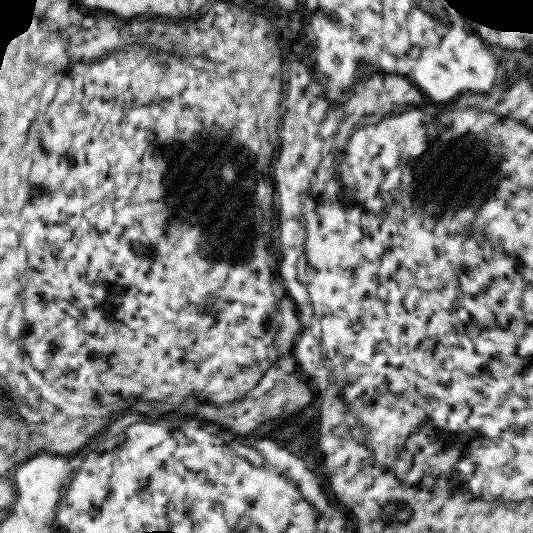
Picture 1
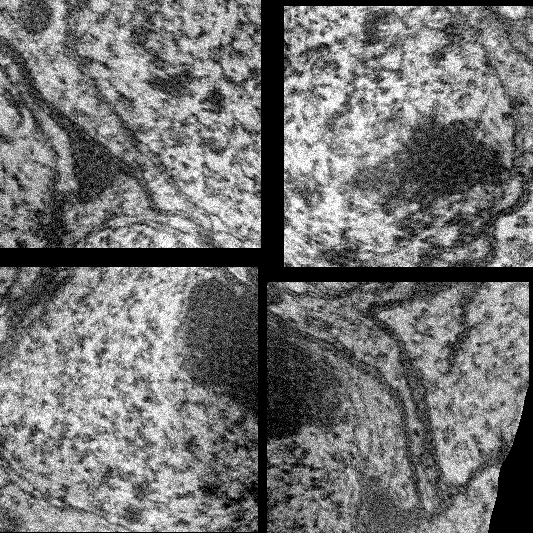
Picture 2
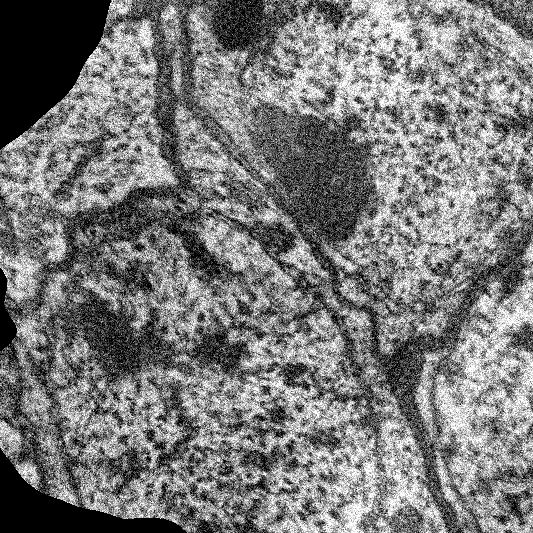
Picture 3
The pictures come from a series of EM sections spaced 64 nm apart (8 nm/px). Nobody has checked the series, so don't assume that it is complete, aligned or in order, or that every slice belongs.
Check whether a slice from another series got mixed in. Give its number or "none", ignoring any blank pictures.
none

